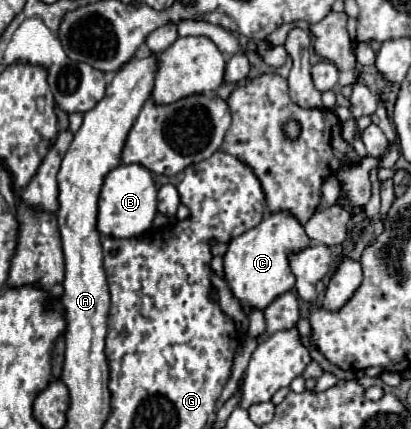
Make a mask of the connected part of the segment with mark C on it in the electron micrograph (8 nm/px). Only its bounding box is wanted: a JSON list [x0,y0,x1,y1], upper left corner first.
[223,210,311,310]

